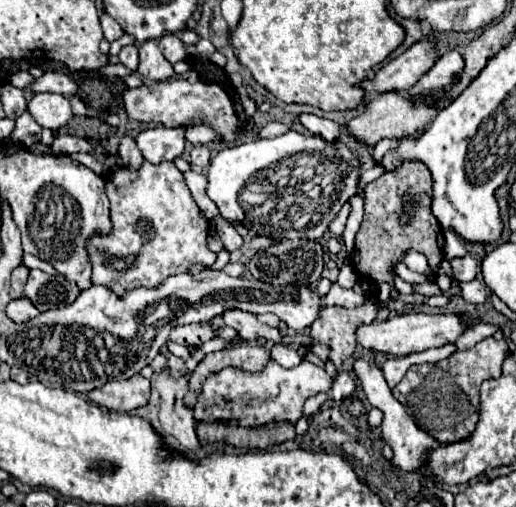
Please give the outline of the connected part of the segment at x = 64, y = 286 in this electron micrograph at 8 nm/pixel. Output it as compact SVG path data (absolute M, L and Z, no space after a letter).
M31 270L25 284L25 296L37 306L37 310L45 312L69 306L79 296L79 288L75 288L63 276L51 276L43 270Z

